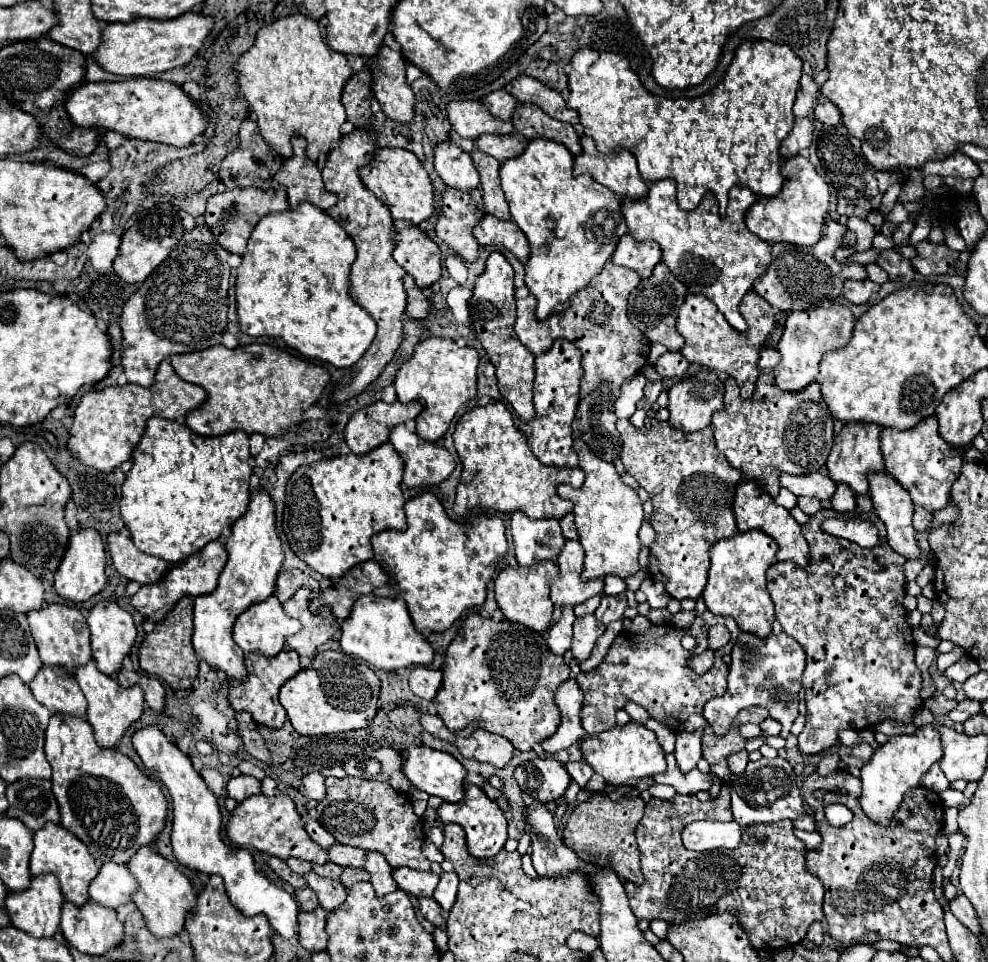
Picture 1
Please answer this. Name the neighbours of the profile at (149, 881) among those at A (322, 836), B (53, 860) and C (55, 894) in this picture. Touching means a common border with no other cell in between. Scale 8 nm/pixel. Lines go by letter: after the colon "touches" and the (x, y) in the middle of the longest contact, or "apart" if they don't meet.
A: apart
B: apart
C: apart

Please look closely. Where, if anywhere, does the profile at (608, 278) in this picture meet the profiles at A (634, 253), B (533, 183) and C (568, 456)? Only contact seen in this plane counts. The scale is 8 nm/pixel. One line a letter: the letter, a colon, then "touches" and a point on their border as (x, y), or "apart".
A: touches (626, 268)
B: touches (570, 303)
C: touches (580, 354)

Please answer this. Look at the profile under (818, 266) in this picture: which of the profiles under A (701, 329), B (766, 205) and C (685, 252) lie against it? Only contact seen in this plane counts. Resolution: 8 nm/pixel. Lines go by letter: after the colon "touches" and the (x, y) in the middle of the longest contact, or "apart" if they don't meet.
A: touches (764, 300)
B: touches (804, 245)
C: touches (767, 268)

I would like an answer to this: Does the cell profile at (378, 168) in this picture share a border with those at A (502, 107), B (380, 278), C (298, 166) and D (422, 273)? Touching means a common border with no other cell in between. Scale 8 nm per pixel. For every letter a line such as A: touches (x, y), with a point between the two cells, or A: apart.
A: apart
B: touches (371, 190)
C: apart
D: touches (407, 221)

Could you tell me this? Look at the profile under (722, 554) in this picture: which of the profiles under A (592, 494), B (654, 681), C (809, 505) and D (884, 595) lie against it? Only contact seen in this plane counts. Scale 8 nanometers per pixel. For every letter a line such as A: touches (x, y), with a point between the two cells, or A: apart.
A: apart
B: touches (727, 617)
C: apart
D: touches (768, 590)

